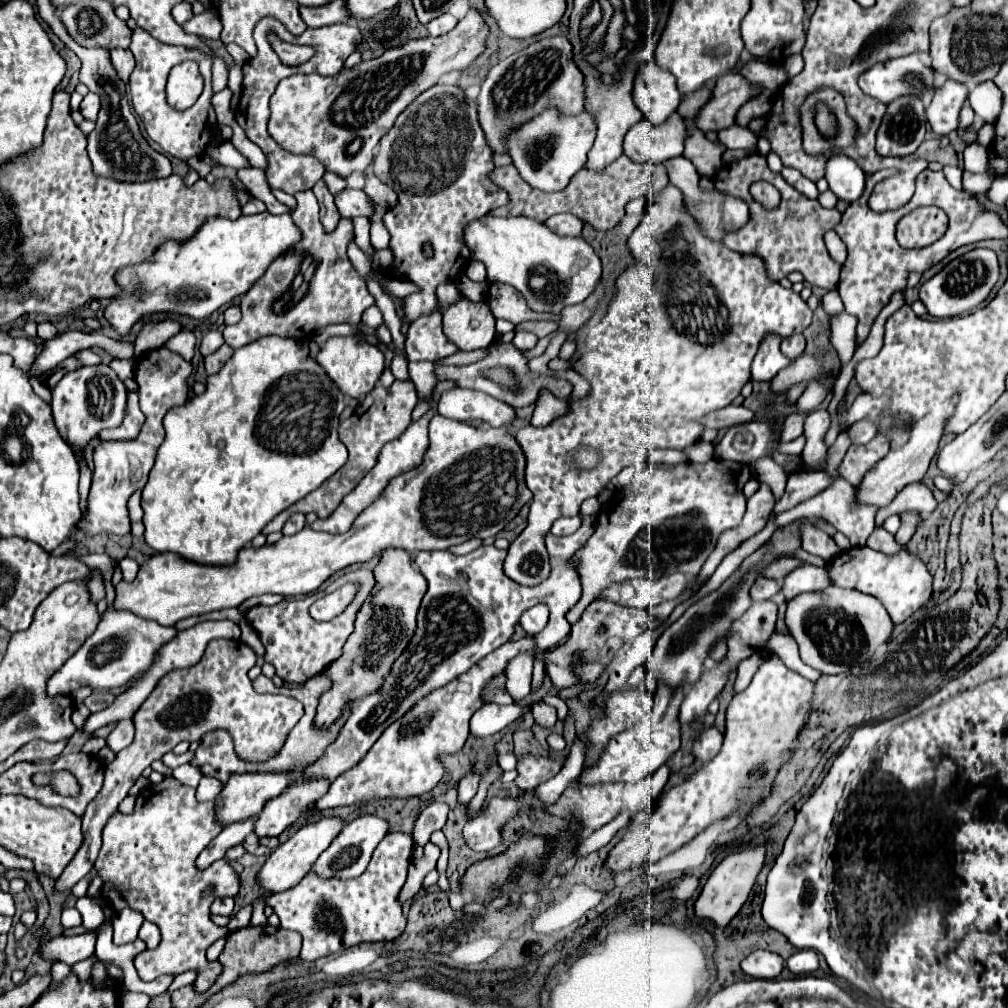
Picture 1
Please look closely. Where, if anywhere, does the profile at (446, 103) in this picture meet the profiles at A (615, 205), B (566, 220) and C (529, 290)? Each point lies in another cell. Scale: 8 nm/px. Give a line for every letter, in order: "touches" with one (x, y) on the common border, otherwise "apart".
A: touches (501, 190)
B: apart
C: touches (462, 233)

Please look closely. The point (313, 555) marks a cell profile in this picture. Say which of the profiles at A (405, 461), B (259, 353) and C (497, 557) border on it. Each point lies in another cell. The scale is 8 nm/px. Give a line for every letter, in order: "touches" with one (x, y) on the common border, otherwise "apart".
A: touches (384, 488)
B: touches (200, 562)
C: touches (431, 550)

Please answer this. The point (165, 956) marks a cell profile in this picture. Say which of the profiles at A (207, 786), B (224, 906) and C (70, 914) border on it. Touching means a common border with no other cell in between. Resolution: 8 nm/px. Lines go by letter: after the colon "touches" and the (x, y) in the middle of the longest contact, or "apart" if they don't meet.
A: touches (200, 801)
B: touches (218, 897)
C: apart

